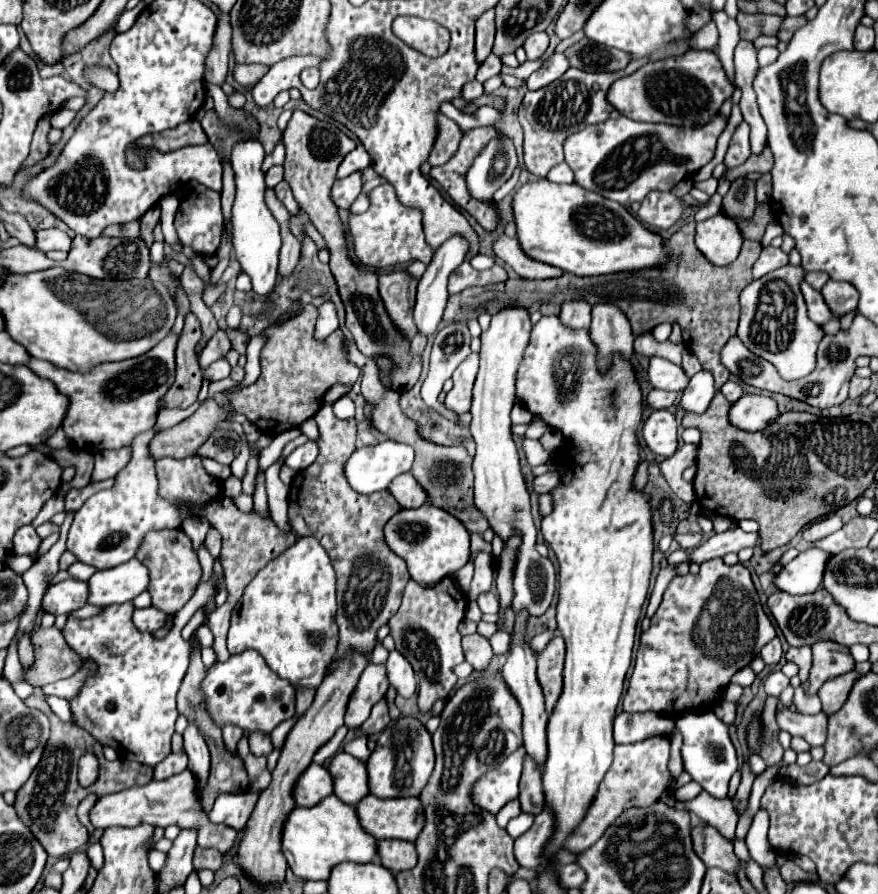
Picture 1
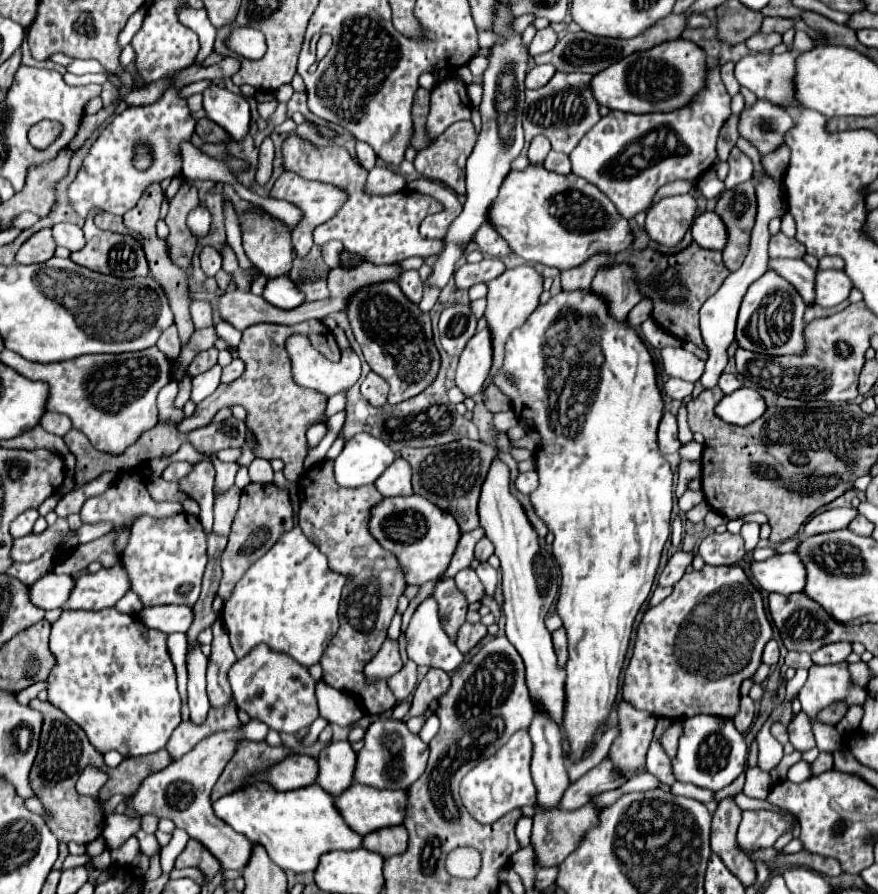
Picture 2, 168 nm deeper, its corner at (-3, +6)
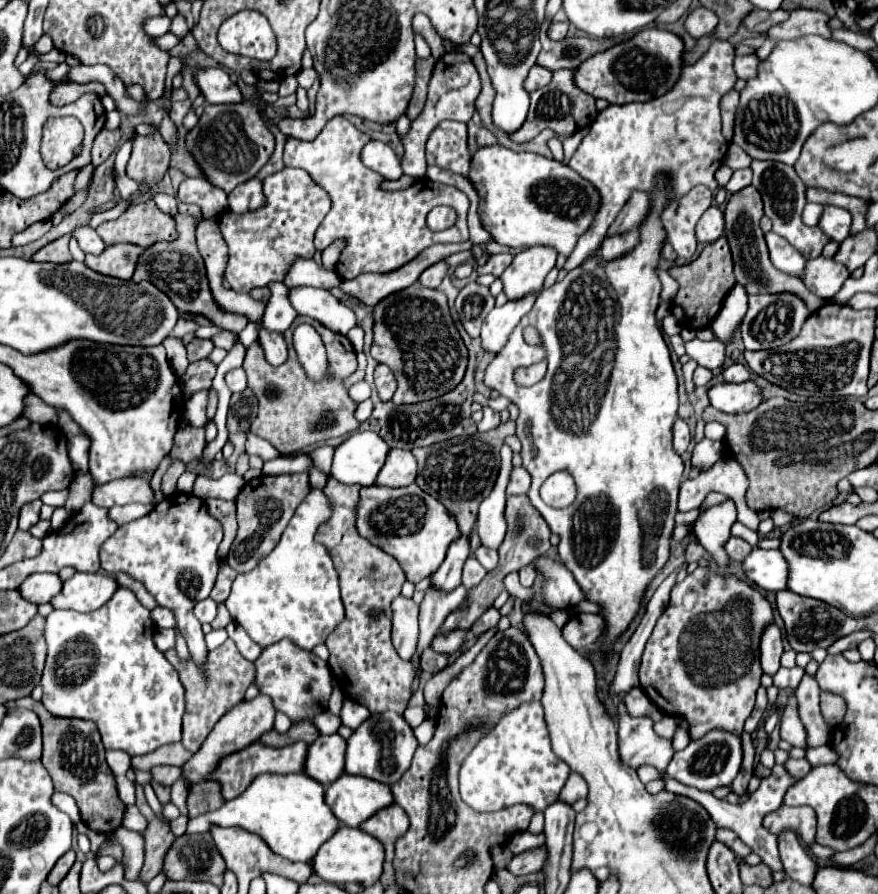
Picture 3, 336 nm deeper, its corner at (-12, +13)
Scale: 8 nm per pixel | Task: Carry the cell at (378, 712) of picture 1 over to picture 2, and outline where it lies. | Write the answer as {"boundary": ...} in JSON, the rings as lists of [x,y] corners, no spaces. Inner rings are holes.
{"boundary":[[[408,660],[408,662],[404,664],[404,668],[402,668],[396,676],[392,676],[392,678],[388,680],[388,684],[390,684],[394,696],[398,698],[398,702],[406,700],[406,698],[412,694],[412,690],[414,690],[416,684],[418,684],[416,676],[418,676],[416,664],[414,664],[412,660]]]}

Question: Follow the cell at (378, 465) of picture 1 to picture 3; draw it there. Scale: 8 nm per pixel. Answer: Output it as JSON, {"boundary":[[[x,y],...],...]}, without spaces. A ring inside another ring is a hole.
{"boundary":[[[357,431],[335,449],[331,477],[349,485],[373,485],[389,451],[375,431]]]}

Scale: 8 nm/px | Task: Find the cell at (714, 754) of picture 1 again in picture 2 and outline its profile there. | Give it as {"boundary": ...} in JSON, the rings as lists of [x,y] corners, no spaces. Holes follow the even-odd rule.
{"boundary":[[[694,716],[682,720],[682,734],[678,744],[678,754],[672,760],[672,772],[678,782],[688,782],[712,792],[732,784],[746,766],[746,742],[744,736],[734,728],[730,720],[716,716]]]}

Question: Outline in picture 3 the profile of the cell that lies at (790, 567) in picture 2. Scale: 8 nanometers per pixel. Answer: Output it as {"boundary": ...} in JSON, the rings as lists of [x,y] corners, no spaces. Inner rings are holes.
{"boundary":[[[755,547],[743,561],[747,579],[751,579],[759,589],[779,591],[787,589],[789,563],[779,549],[759,549]]]}

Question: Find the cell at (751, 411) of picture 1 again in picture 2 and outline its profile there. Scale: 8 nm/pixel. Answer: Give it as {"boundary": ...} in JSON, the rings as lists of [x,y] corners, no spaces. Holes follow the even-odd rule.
{"boundary":[[[746,386],[724,396],[714,408],[718,418],[736,426],[746,426],[758,420],[764,414],[764,410],[766,410],[764,398],[754,388],[746,388]]]}

